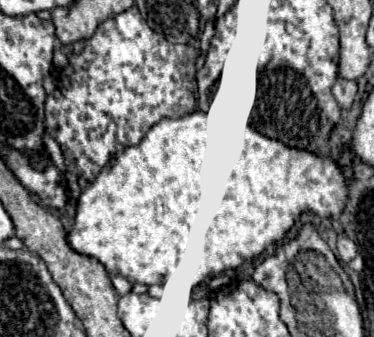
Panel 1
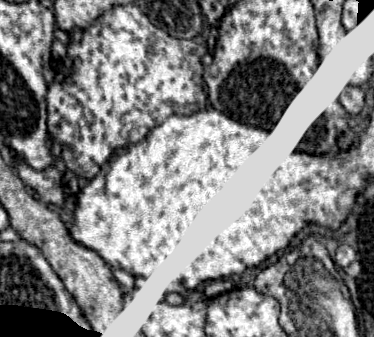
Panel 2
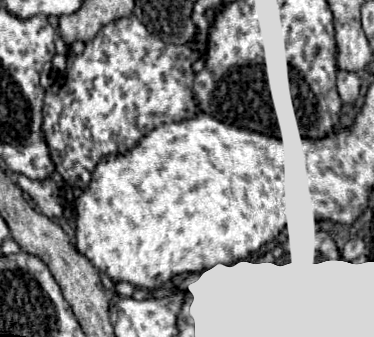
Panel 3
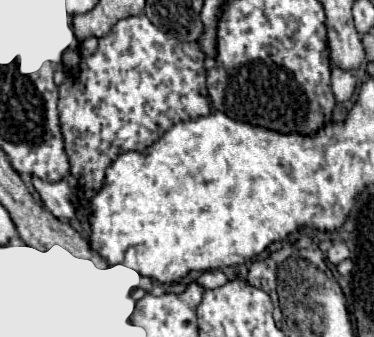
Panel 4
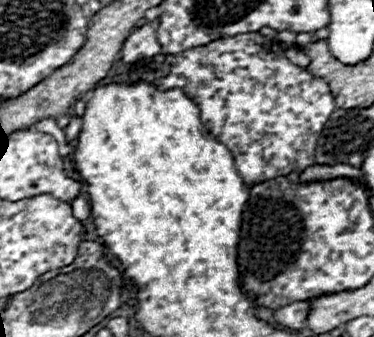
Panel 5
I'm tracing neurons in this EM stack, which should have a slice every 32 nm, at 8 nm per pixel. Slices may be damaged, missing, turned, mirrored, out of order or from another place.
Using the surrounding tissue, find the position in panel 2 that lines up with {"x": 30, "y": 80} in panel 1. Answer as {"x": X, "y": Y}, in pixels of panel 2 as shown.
{"x": 29, "y": 71}

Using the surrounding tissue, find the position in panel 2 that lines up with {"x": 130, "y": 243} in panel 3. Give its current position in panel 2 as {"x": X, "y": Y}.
{"x": 139, "y": 237}

